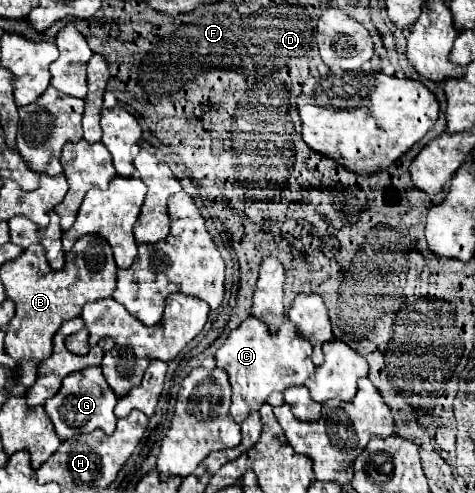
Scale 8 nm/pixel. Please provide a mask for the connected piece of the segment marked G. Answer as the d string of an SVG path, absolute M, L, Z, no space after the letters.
M86 368L84 372L76 372L76 376L68 376L68 380L64 380L60 392L56 396L52 396L52 400L44 402L44 410L48 412L60 440L70 440L82 432L88 434L98 428L110 436L114 432L116 420L118 420L114 416L116 402L118 402L118 398L108 388L100 368Z

